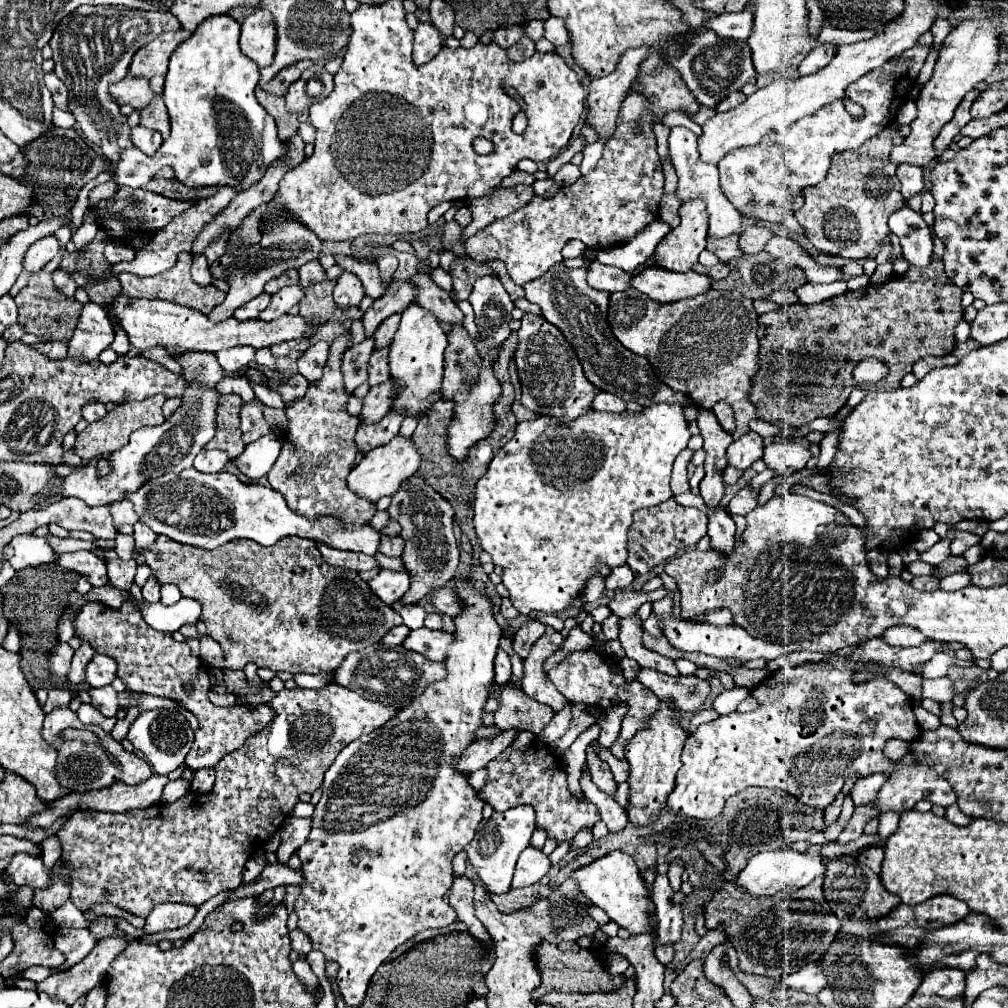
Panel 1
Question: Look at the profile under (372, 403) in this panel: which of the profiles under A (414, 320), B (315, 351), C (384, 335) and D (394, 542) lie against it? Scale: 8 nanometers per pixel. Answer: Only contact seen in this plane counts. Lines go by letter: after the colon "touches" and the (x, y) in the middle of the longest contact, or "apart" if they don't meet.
A: touches (398, 393)
B: apart
C: apart
D: apart

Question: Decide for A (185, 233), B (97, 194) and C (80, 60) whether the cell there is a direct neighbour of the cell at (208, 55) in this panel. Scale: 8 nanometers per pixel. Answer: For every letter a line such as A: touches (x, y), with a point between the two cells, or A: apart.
A: touches (230, 186)
B: touches (116, 182)
C: touches (121, 154)

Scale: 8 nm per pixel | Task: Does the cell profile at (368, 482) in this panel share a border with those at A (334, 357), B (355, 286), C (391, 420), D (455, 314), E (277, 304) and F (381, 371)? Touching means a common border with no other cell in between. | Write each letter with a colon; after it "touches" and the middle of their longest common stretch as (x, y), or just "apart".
A: touches (356, 491)
B: apart
C: touches (381, 444)
D: apart
E: apart
F: apart

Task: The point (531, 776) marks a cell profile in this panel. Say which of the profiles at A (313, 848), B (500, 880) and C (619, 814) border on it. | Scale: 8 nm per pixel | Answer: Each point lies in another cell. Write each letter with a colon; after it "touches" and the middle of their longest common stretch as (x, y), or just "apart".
A: touches (482, 797)
B: touches (521, 804)
C: touches (595, 806)

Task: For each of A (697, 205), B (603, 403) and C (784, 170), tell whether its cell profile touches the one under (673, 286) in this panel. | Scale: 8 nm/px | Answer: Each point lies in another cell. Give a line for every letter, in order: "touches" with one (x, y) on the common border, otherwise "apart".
A: touches (670, 269)
B: apart
C: apart

